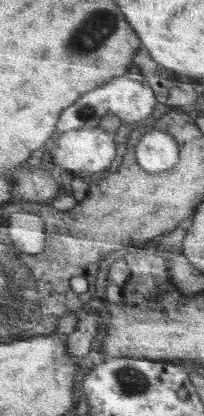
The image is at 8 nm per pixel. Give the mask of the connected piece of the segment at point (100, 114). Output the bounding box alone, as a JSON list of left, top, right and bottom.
[58,75,158,133]

